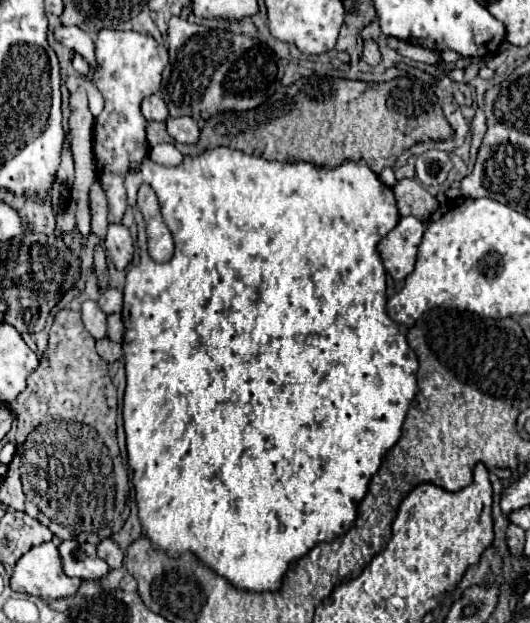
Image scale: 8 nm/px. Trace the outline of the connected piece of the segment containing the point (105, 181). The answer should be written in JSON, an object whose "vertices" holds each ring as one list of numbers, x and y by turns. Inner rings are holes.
{"vertices":[[106,28,100,30,96,38,96,60,98,70,92,72,92,82,104,96,106,104,94,124,94,164,98,182,108,196,108,222,120,222,126,210,124,174,148,156,144,134,146,118,140,112,140,102,160,90,160,74,168,64,168,50,166,46,156,44,152,36]]}

